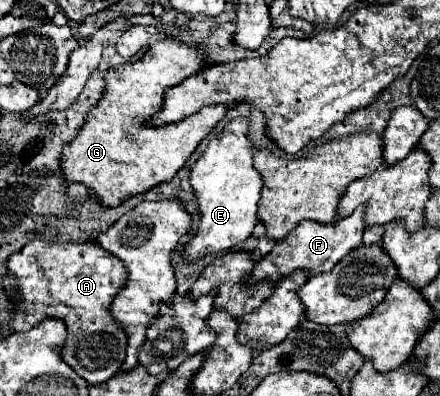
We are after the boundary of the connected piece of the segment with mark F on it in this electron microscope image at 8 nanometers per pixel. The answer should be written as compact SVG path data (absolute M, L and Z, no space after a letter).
M356 207L354 213L346 219L338 219L336 225L322 225L314 221L302 221L286 239L278 241L274 249L262 257L254 271L250 273L248 285L256 285L258 281L280 281L288 275L292 275L296 269L306 271L308 275L320 275L330 271L344 255L348 255L352 249L356 249L362 243L362 233L364 233L364 207Z

